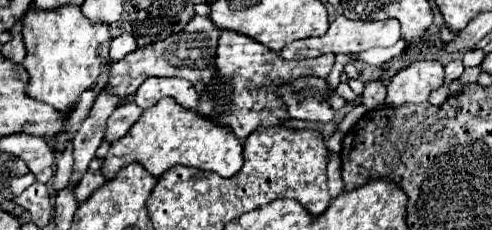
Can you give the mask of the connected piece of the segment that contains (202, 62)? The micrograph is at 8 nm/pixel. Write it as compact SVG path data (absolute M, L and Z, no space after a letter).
M195 16L183 32L171 34L169 38L155 42L145 48L137 48L135 52L127 54L127 58L111 64L109 68L109 80L105 84L105 90L119 96L121 100L135 94L135 90L143 84L145 78L151 76L177 76L189 80L197 92L205 90L205 84L215 76L215 50L217 50L217 38L219 30L209 18Z

